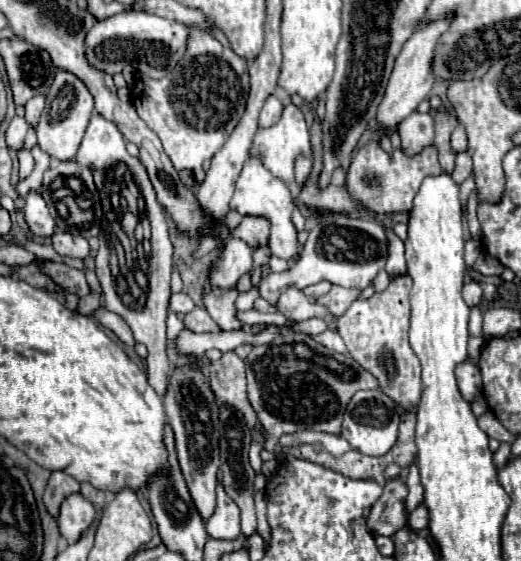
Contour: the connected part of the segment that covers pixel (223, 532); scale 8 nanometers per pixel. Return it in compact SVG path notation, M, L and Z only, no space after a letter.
M219 481L219 485L217 485L217 507L215 507L215 513L205 523L209 537L213 537L213 539L235 539L241 533L239 521L241 521L241 509L237 509L237 505L233 505L233 499L225 493L225 487Z

